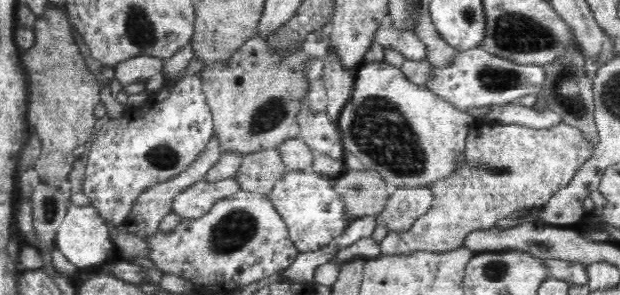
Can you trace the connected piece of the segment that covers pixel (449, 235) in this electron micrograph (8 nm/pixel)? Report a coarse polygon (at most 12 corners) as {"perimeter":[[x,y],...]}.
{"perimeter":[[478,121],[430,209],[380,256],[465,248],[543,206],[595,149],[550,129]]}

